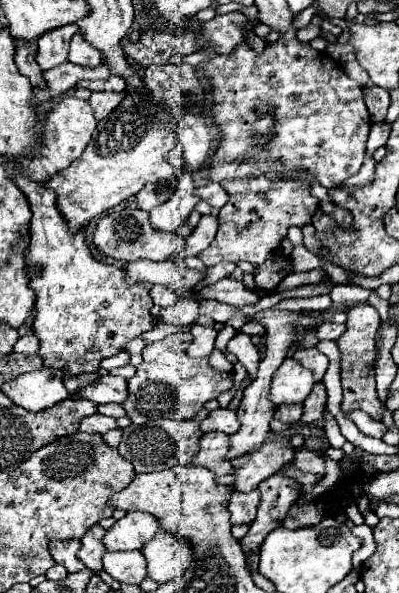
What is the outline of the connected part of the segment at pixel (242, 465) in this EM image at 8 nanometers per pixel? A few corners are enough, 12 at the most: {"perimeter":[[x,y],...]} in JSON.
{"perimeter":[[276,434],[232,460],[234,490],[252,492],[294,460],[288,436]]}

